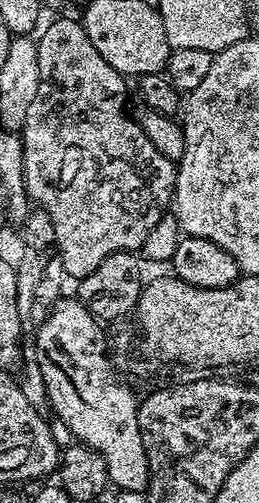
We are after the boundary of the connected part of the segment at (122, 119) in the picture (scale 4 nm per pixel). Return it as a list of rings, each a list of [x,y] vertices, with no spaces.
[[[78,18],[55,19],[47,28],[45,27],[42,28],[43,36],[38,36],[37,39],[39,45],[37,65],[41,69],[41,85],[37,85],[37,97],[33,97],[33,101],[29,105],[29,113],[25,113],[25,125],[21,132],[23,176],[29,181],[43,179],[43,188],[39,191],[39,201],[37,201],[38,206],[46,210],[52,219],[53,229],[56,230],[56,245],[66,274],[72,280],[78,281],[84,279],[89,273],[93,273],[93,269],[97,269],[97,265],[101,265],[101,261],[105,261],[105,257],[118,251],[138,252],[145,245],[149,233],[153,233],[153,227],[161,221],[163,215],[168,214],[169,208],[172,206],[177,167],[169,157],[157,153],[153,141],[149,141],[149,137],[145,137],[145,133],[141,133],[141,129],[136,125],[127,107],[128,80],[117,69],[113,69],[113,65],[109,65],[109,61],[105,61],[105,57],[101,57],[101,53],[97,53],[97,49],[93,49],[93,41],[89,41],[82,22]]]

